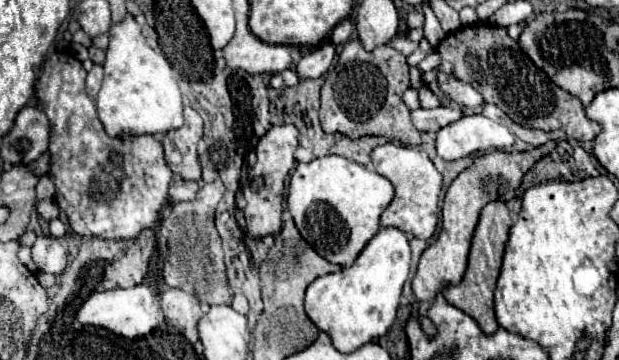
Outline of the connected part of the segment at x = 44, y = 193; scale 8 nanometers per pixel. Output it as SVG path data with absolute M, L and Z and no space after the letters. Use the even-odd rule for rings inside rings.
M45 173L39 177L39 183L37 183L37 199L53 199L55 195L55 185L53 185L53 175L51 173Z

